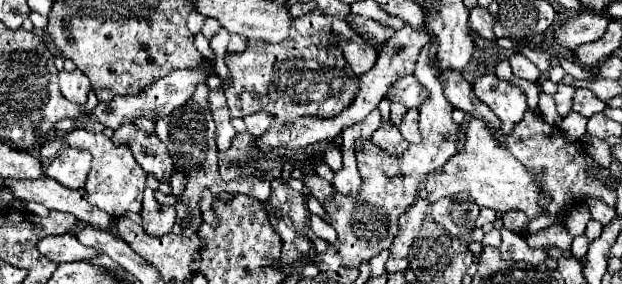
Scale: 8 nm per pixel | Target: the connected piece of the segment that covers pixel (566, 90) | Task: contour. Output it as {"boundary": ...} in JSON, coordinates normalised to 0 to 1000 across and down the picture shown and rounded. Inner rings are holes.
{"boundary":[[[899,292],[899,320],[892,327],[892,363],[895,363],[895,391],[902,412],[908,412],[918,391],[918,363],[921,363],[921,327],[924,313],[918,299]]]}

